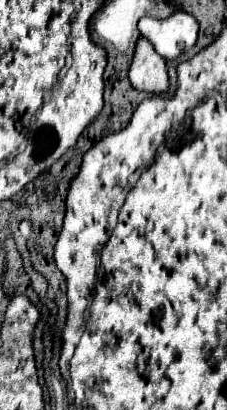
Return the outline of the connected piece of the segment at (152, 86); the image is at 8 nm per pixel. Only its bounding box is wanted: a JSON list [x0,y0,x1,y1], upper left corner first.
[130,37,170,93]

